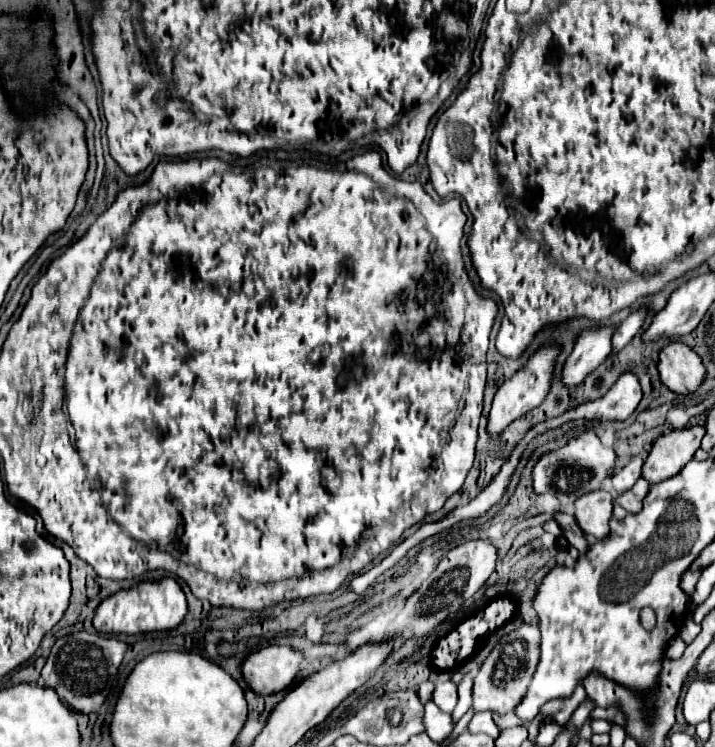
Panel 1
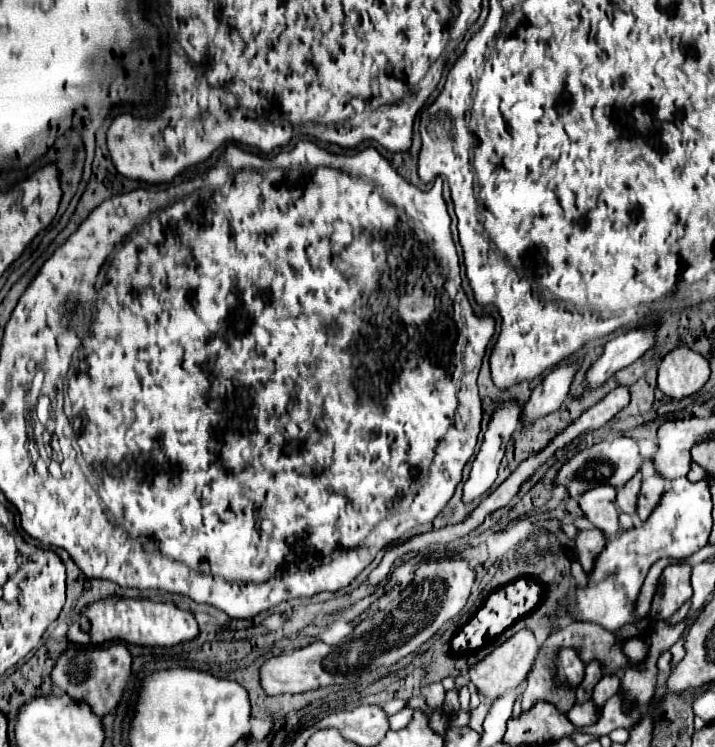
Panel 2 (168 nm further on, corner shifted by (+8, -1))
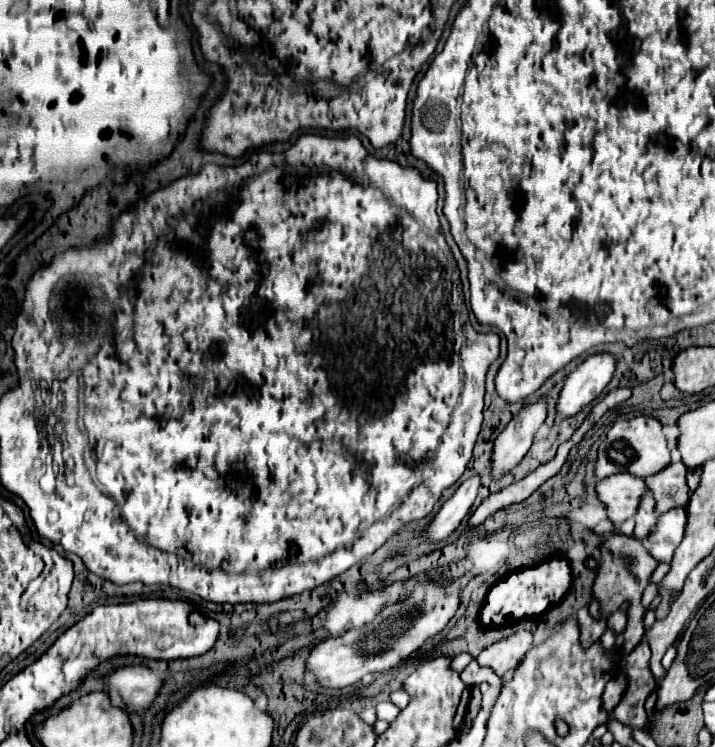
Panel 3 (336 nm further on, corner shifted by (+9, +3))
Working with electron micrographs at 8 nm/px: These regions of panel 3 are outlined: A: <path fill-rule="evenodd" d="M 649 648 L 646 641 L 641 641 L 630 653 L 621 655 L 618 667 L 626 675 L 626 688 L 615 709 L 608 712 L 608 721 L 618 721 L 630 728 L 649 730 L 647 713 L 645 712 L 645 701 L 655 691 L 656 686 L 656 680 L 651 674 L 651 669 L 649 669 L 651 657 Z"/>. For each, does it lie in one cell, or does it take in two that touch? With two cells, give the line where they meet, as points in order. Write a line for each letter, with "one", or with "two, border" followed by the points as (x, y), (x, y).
A: one

